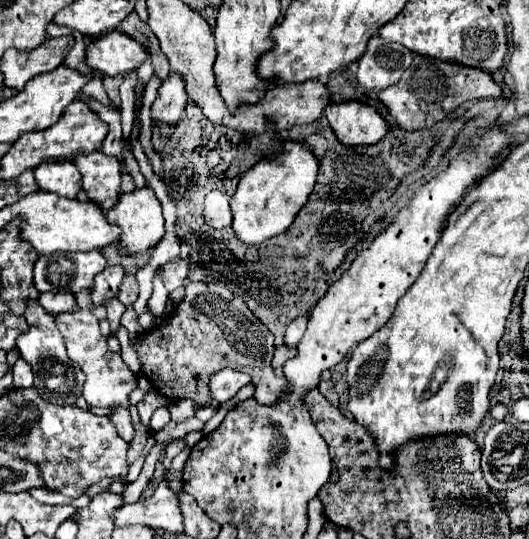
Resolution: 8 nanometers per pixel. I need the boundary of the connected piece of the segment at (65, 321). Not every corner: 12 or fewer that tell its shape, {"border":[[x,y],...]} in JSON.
{"border":[[55,315],[89,405],[129,407],[137,377],[99,319]]}

